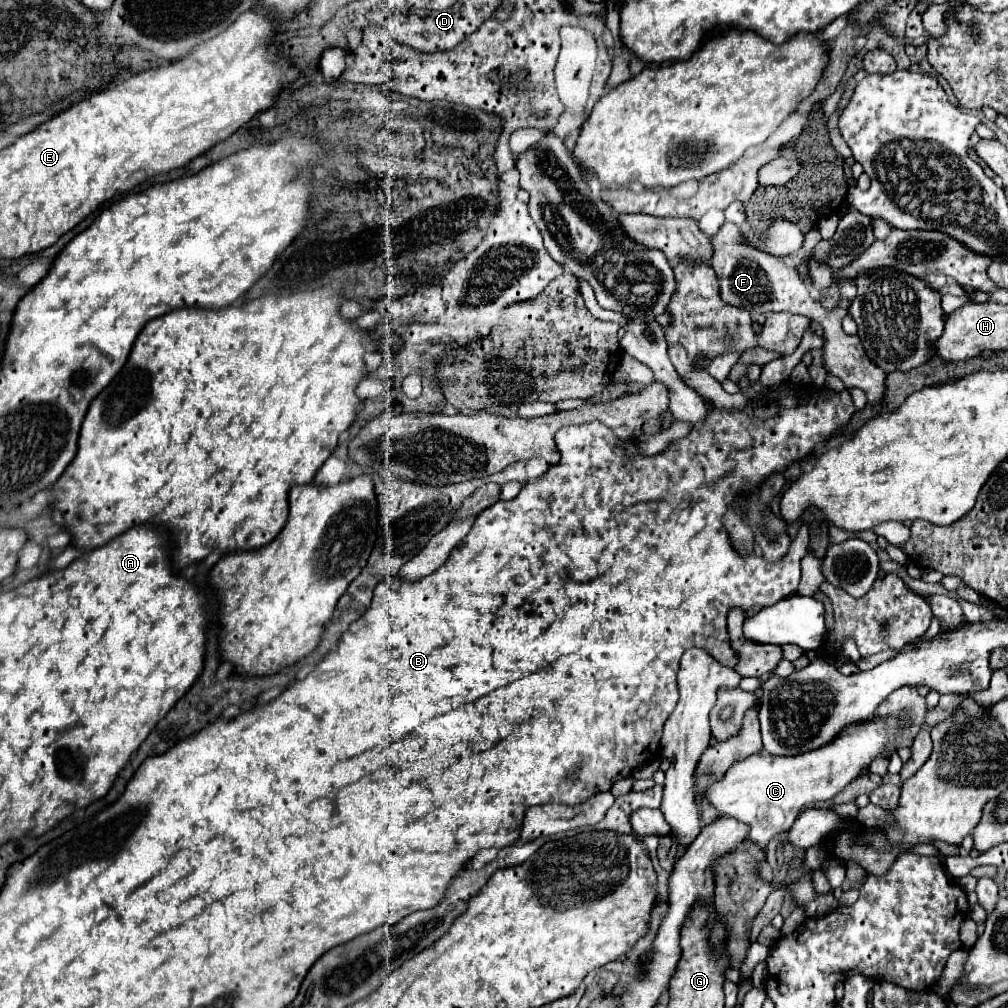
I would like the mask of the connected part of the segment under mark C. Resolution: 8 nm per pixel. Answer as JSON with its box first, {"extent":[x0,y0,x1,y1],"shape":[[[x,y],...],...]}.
{"extent":[707,714,909,848],"shape":[[[901,714],[901,718],[887,718],[887,720],[875,720],[875,722],[863,722],[857,726],[845,728],[833,742],[829,742],[823,748],[817,748],[813,752],[797,754],[797,756],[771,756],[771,754],[755,754],[745,760],[735,762],[727,776],[721,782],[715,782],[707,790],[709,802],[725,816],[733,816],[739,822],[745,822],[749,826],[751,838],[761,848],[767,848],[771,838],[787,832],[797,814],[801,814],[805,808],[811,808],[815,802],[827,802],[833,800],[847,784],[855,782],[861,776],[861,770],[869,770],[873,760],[877,758],[891,758],[897,752],[897,742],[901,738],[901,730],[909,726],[909,714]]]}

